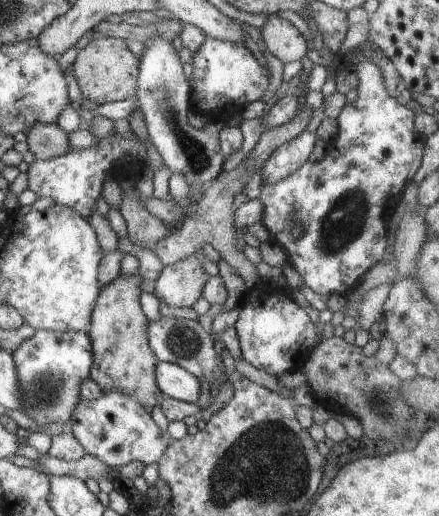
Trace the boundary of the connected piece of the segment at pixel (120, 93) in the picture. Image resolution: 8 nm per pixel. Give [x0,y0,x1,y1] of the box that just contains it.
[73,37,140,104]

